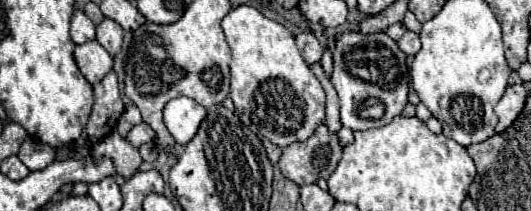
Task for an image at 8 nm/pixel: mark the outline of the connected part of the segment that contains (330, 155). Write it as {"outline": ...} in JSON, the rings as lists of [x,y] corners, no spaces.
{"outline":[[[322,123],[312,137],[296,141],[282,151],[280,169],[284,177],[292,179],[296,185],[308,185],[316,183],[316,179],[326,179],[336,169],[340,155],[342,145],[338,133],[332,133]]]}

